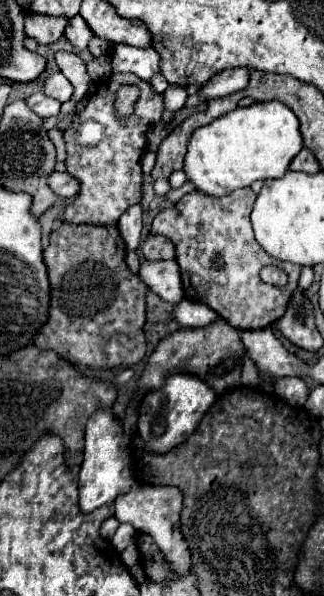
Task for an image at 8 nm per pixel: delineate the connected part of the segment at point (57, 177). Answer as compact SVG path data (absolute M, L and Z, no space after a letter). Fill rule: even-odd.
M55 171L55 173L51 173L49 175L49 187L59 195L59 197L67 197L67 199L71 199L71 197L75 197L77 193L79 193L79 181L71 175L71 173L59 173L59 171Z

